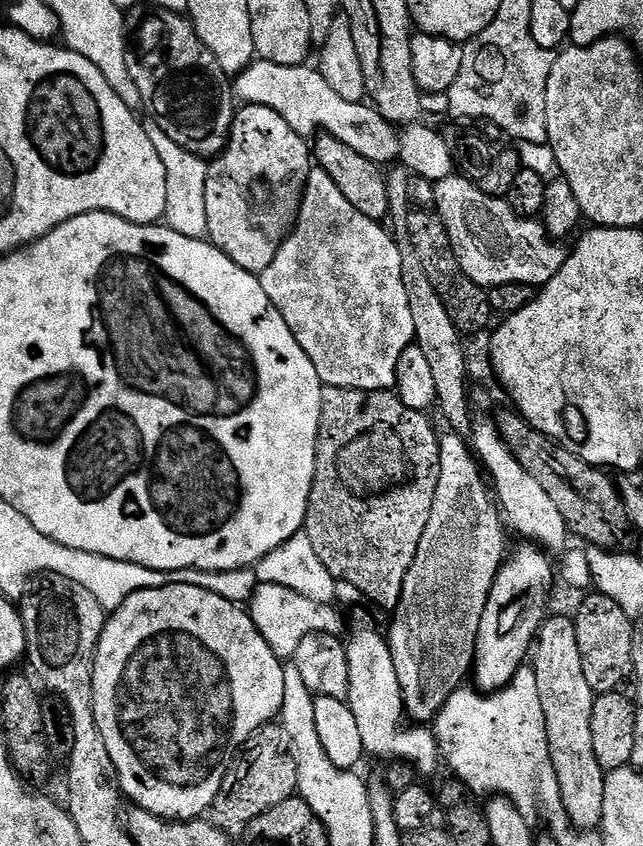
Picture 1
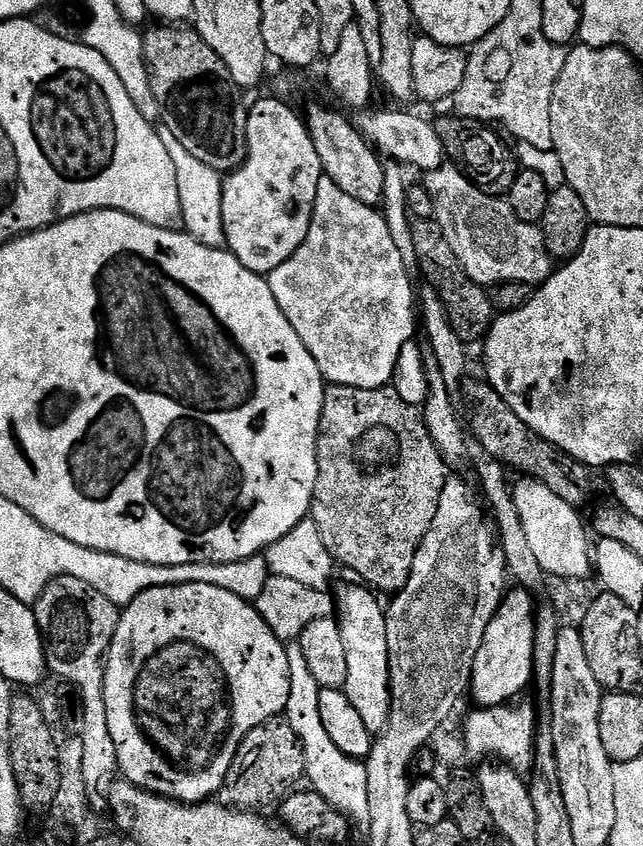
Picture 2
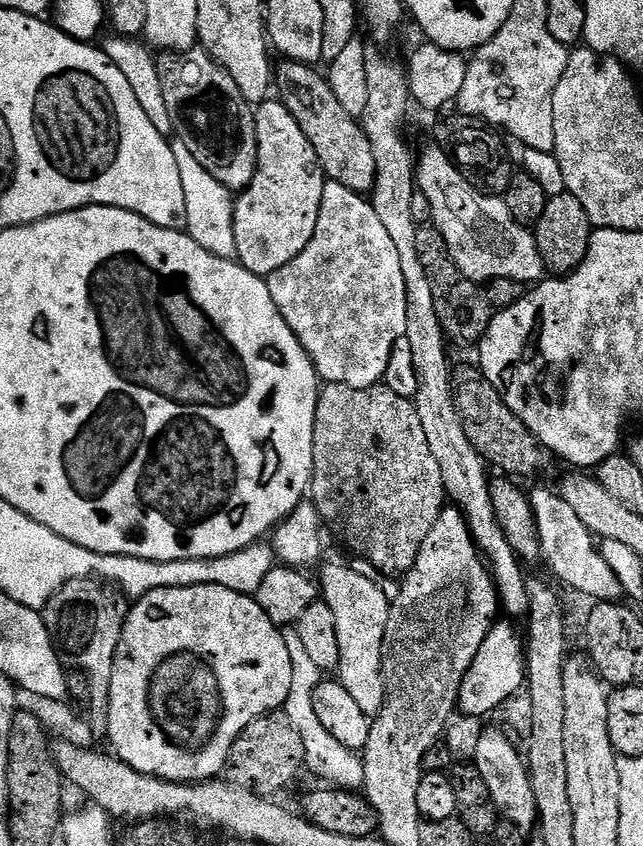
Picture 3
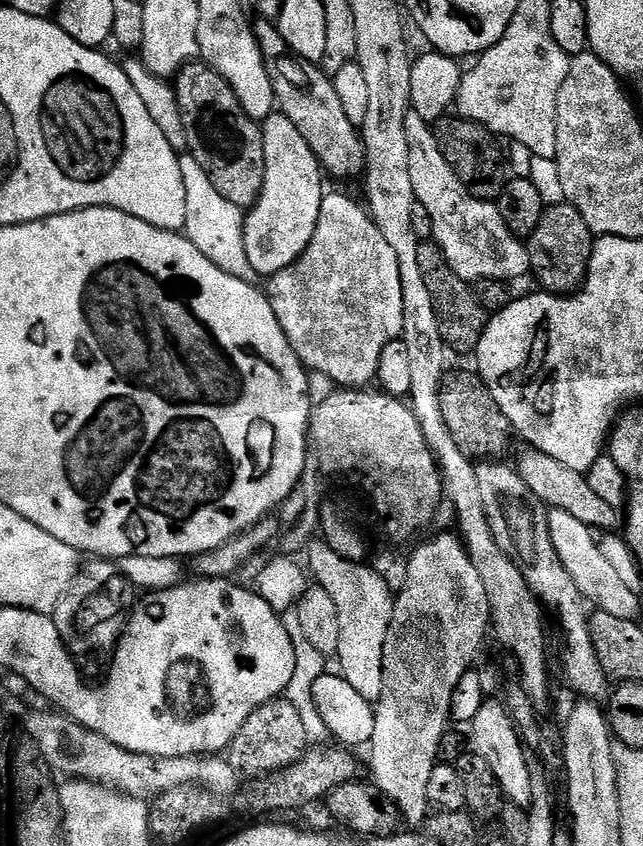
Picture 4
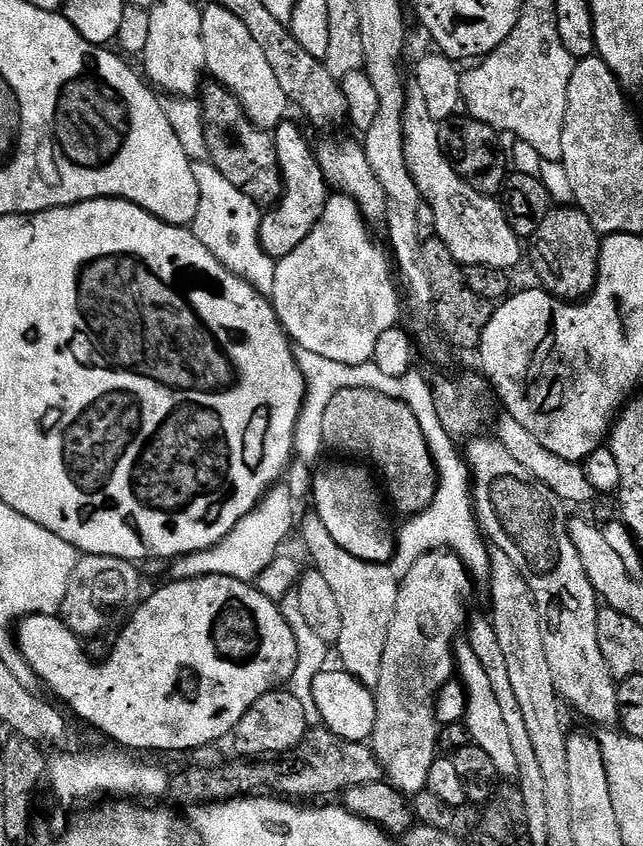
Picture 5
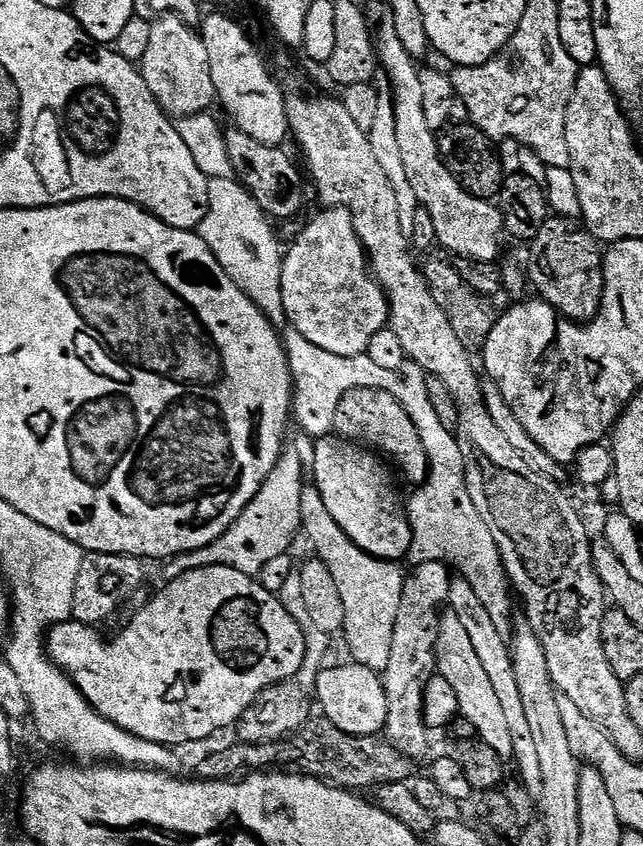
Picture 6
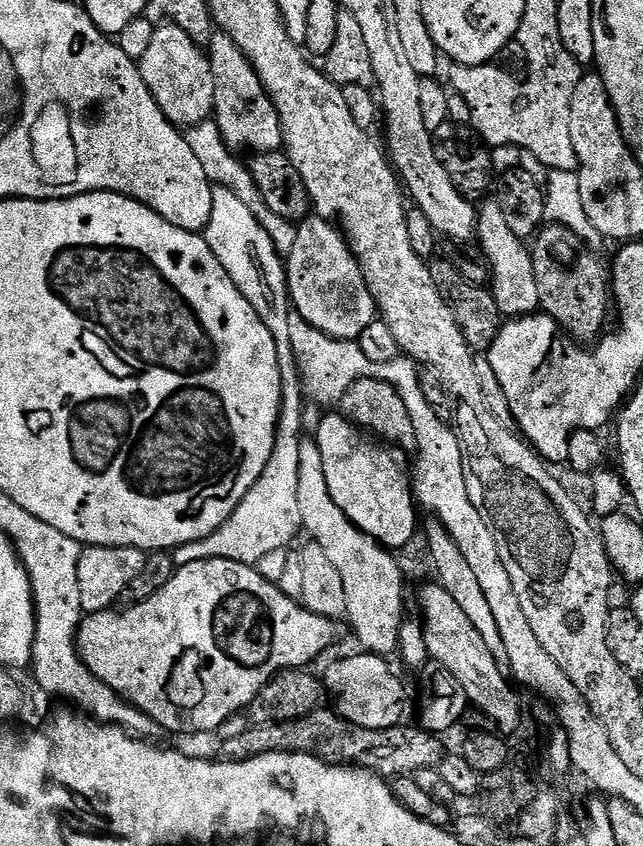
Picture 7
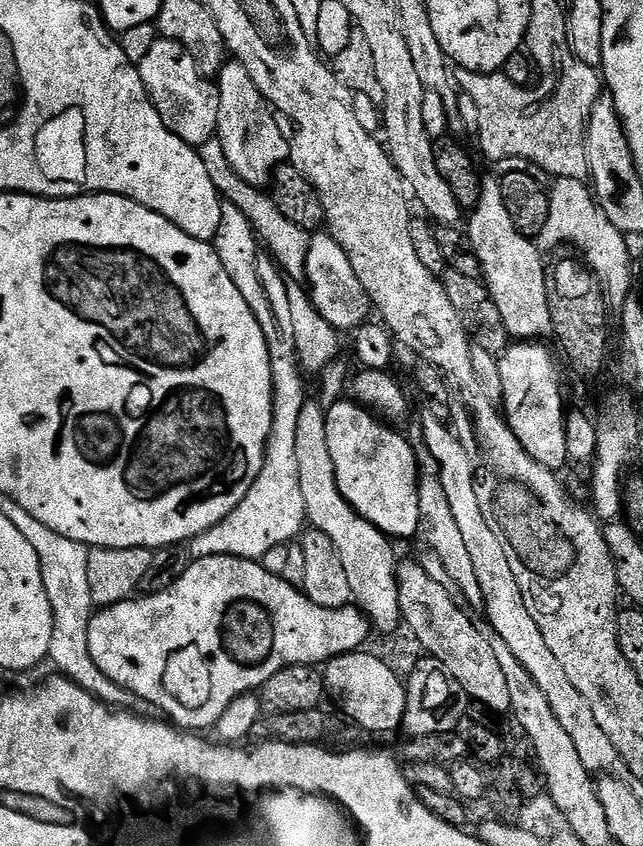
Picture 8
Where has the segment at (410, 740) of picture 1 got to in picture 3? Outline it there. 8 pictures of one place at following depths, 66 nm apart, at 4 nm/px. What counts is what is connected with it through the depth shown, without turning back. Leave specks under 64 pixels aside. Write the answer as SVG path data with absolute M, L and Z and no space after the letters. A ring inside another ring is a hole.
M326 564L319 569L318 588L322 593L323 603L334 610L340 655L338 682L344 687L346 694L354 698L354 703L362 710L362 714L374 718L384 708L382 654L390 601L386 598L383 587L379 583L375 584L370 577L363 576L344 564Z

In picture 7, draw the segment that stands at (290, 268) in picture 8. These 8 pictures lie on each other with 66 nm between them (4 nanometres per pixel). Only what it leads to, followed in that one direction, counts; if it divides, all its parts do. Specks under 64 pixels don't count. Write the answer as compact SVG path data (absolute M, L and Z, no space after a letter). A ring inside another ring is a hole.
M209 122L200 124L197 128L187 129L186 139L190 150L194 150L194 158L198 158L198 162L202 162L202 170L206 170L208 179L212 181L213 185L217 188L225 188L234 194L238 194L238 198L242 202L246 202L246 206L250 206L250 210L262 222L262 226L270 234L274 246L281 254L291 254L295 251L297 248L297 225L291 220L274 214L274 210L270 210L270 206L266 204L262 194L258 190L258 186L254 182L251 167L245 161L243 164L236 157L239 155L233 149L229 148L219 126L215 122Z

